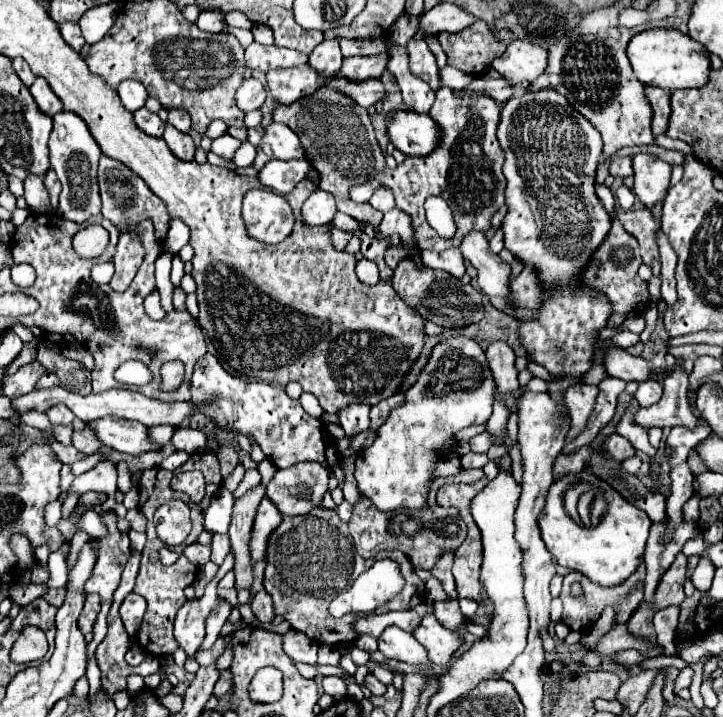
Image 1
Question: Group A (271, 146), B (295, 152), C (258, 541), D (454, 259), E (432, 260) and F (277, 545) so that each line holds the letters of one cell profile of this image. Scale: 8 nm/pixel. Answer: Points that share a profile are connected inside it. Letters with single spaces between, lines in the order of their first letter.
A B
C
D E
F

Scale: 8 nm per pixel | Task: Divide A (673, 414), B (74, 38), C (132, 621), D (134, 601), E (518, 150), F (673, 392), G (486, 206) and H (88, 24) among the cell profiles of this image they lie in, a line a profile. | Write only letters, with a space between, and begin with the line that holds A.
A F
B
C D
E
G
H

